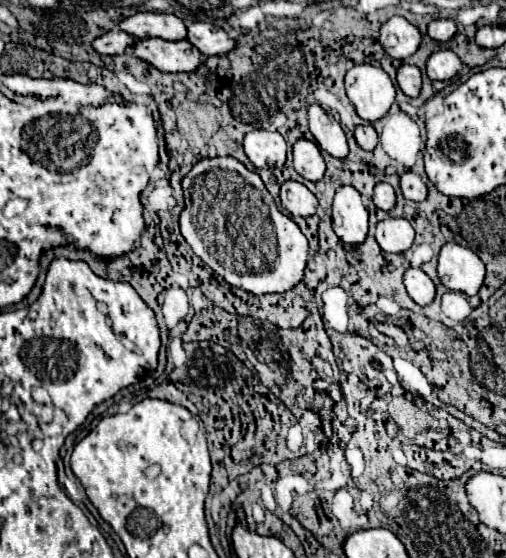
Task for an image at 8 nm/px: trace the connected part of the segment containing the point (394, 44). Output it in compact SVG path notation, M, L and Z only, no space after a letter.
M392 16L382 28L380 28L380 44L392 58L406 60L410 58L418 46L420 46L420 30L412 26L402 16Z

